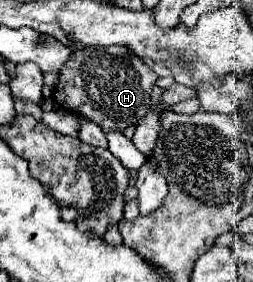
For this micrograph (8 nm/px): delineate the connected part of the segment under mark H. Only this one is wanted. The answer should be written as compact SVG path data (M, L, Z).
M126 46L80 48L68 58L66 66L62 66L52 100L58 110L74 112L98 124L104 132L124 132L128 126L136 126L138 120L148 114L152 104L150 94L156 80L158 76L144 64L144 60Z

